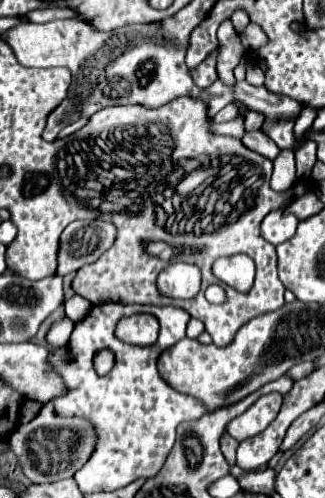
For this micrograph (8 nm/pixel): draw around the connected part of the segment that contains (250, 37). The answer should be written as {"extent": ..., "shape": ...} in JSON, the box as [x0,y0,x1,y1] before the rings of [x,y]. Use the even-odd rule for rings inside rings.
{"extent":[241,24,267,50],"shape":[[[249,24],[243,34],[241,34],[241,40],[243,40],[243,46],[245,50],[249,48],[259,48],[267,42],[267,36],[263,36],[263,30],[257,26],[257,24]]]}

